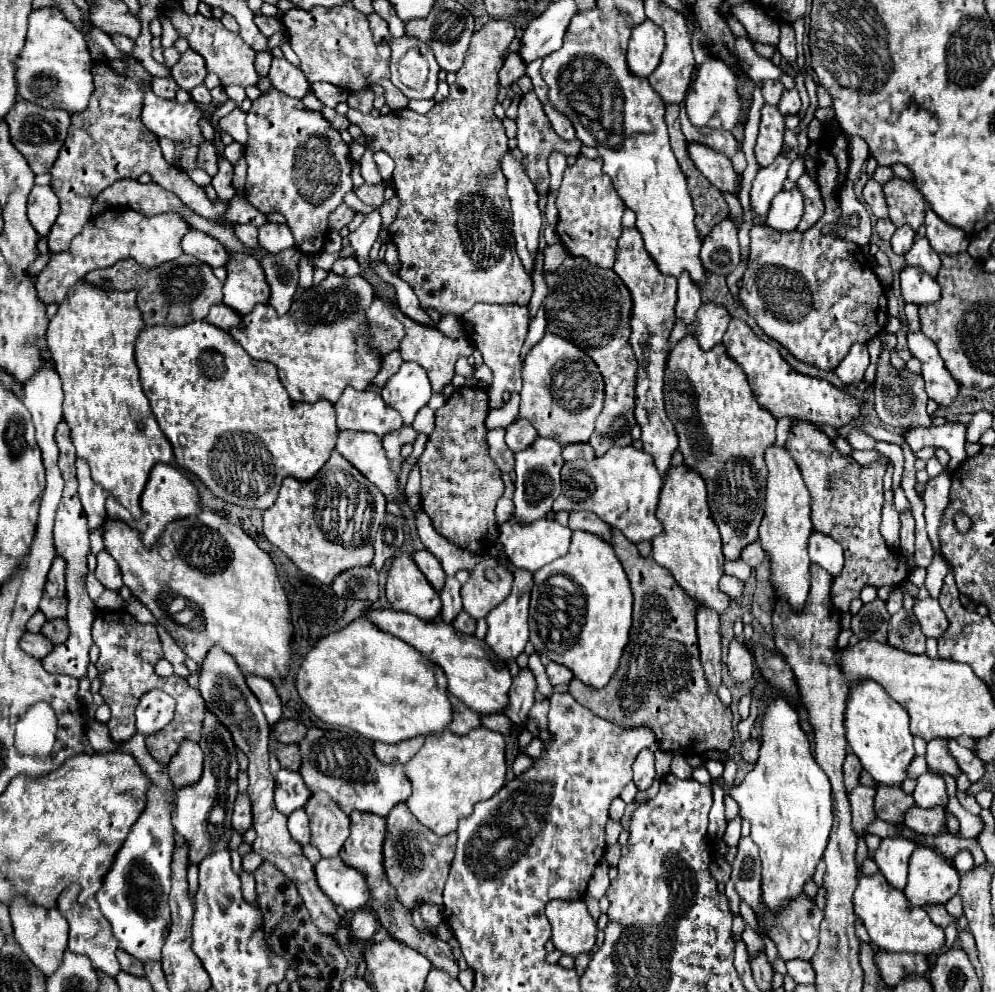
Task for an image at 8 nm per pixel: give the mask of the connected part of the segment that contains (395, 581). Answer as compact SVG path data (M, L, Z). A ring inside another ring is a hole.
M399 555L387 577L387 599L395 611L411 613L423 621L439 617L441 599L409 555Z

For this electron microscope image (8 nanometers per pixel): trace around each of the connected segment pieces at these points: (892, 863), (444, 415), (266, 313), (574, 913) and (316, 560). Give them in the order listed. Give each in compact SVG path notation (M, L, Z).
M899 837L899 839L883 839L879 849L875 851L873 859L893 887L905 887L907 863L915 847L917 845L913 841Z
M459 387L435 413L435 429L419 457L421 505L425 513L443 537L473 555L483 555L495 545L499 537L495 505L505 491L501 471L489 457L485 441L487 413L489 399L485 389Z
M329 271L319 285L301 291L301 295L293 299L289 313L277 315L277 311L271 305L259 305L249 315L245 315L243 329L237 327L231 329L229 333L253 359L269 361L279 369L279 377L291 399L313 403L325 397L331 403L335 403L335 399L339 399L341 391L347 385L355 389L367 389L373 377L381 371L383 355L371 347L369 323L365 319L365 311L367 307L371 307L373 299L375 299L373 287L361 275L343 277L343 275L333 275L333 271Z
M583 899L577 901L551 901L545 909L553 927L555 947L571 957L589 953L595 945L597 923L591 919Z
M337 451L331 453L331 459L323 465L323 469L311 481L299 481L287 477L281 485L277 501L263 513L263 533L265 537L279 547L305 575L315 577L317 581L331 585L333 577L341 571L359 565L371 565L373 559L373 537L379 529L381 519L385 517L385 497L383 493L367 479L361 471L357 471L345 457Z

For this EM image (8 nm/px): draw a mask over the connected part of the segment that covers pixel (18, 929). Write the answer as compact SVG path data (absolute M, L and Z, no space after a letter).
M15 899L9 907L11 921L15 929L15 941L21 945L25 955L43 971L43 975L51 975L51 971L59 969L63 959L63 951L67 951L69 941L69 923L57 909L45 909L39 905L29 905L25 899Z

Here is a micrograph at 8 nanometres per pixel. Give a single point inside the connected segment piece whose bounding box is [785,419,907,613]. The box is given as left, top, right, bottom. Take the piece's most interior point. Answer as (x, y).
(846, 499)

